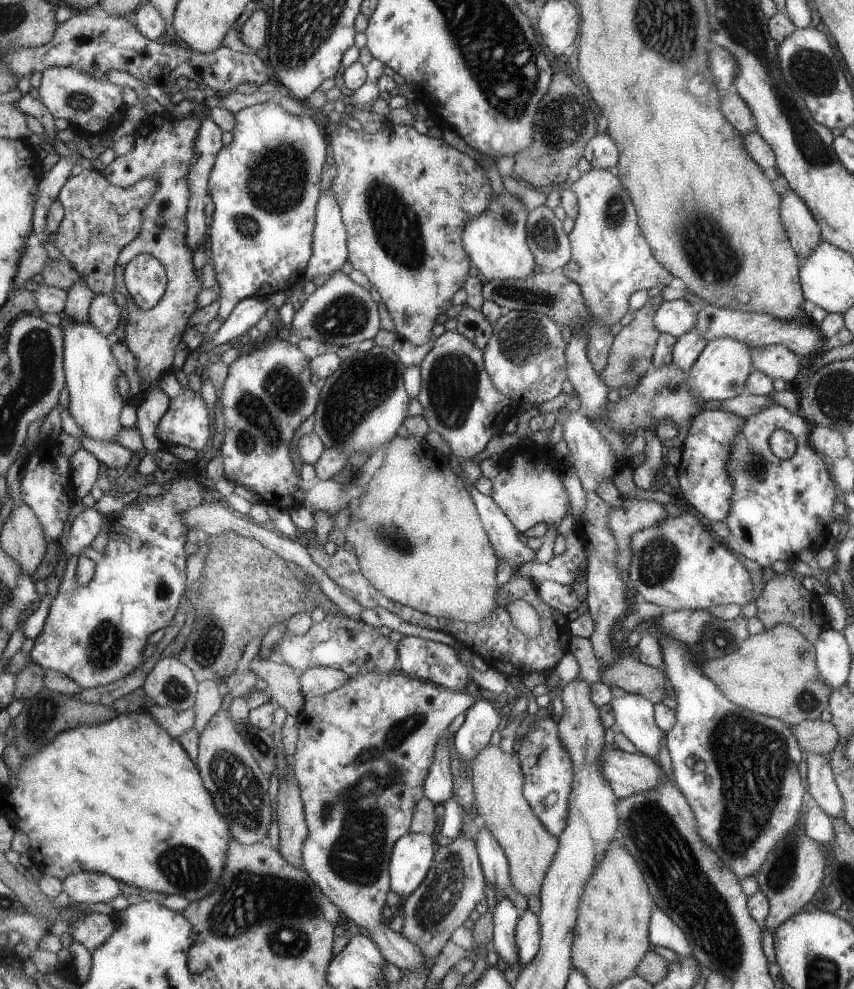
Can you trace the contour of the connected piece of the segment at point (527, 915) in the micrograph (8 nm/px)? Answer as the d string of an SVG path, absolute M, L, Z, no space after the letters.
M528 908L520 912L516 922L514 934L518 962L522 969L533 960L538 952L538 944L541 940L540 920L532 910Z

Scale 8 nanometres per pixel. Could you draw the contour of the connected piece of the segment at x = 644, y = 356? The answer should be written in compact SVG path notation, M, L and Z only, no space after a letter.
M659 295L647 299L645 304L633 313L633 318L628 324L619 326L614 330L614 338L608 350L607 364L598 373L600 379L607 384L609 389L615 388L618 390L618 388L624 386L628 392L632 391L640 378L648 371L651 366L654 346L657 337L660 335L653 324L652 318L663 301Z

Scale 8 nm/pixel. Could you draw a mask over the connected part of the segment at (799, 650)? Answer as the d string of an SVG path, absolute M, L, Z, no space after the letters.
M783 623L765 629L757 635L749 635L732 653L716 659L709 659L699 666L721 692L735 705L766 717L775 717L787 725L819 719L819 714L828 707L832 690L820 677L816 667L814 645L798 629Z

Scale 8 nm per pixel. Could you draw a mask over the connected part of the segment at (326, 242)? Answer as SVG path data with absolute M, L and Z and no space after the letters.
M330 189L323 191L316 202L311 250L305 281L317 276L327 279L348 258L346 230L339 205Z

